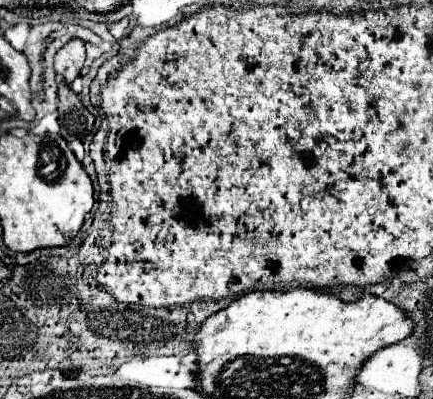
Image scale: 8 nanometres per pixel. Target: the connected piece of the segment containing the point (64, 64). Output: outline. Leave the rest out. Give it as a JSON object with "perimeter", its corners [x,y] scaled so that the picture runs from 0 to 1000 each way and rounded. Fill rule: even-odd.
{"perimeter":[[[164,98],[127,138],[127,178],[155,208],[164,208],[182,188],[192,158],[196,158],[196,108],[187,98]]]}

